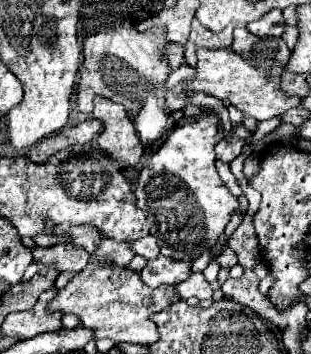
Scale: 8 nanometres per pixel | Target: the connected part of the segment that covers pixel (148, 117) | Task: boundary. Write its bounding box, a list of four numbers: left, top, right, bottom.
[77,28,173,146]

